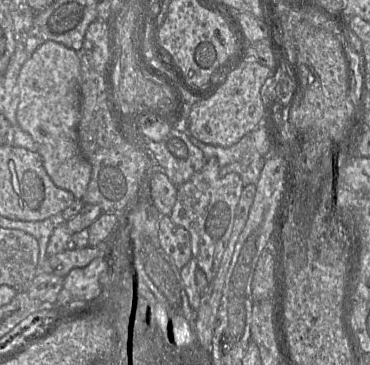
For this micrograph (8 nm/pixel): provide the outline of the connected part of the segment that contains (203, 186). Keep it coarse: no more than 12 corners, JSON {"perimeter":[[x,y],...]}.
{"perimeter":[[216,159],[178,186],[170,214],[208,284],[243,182]]}

